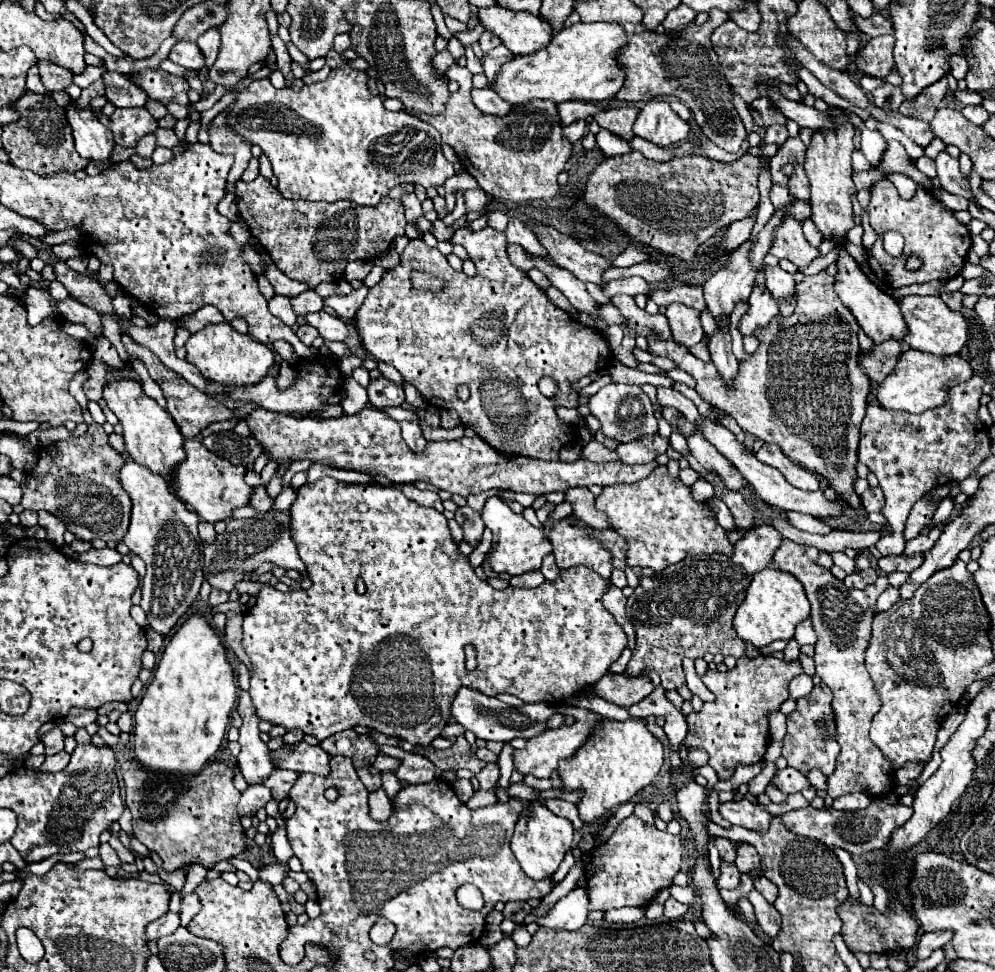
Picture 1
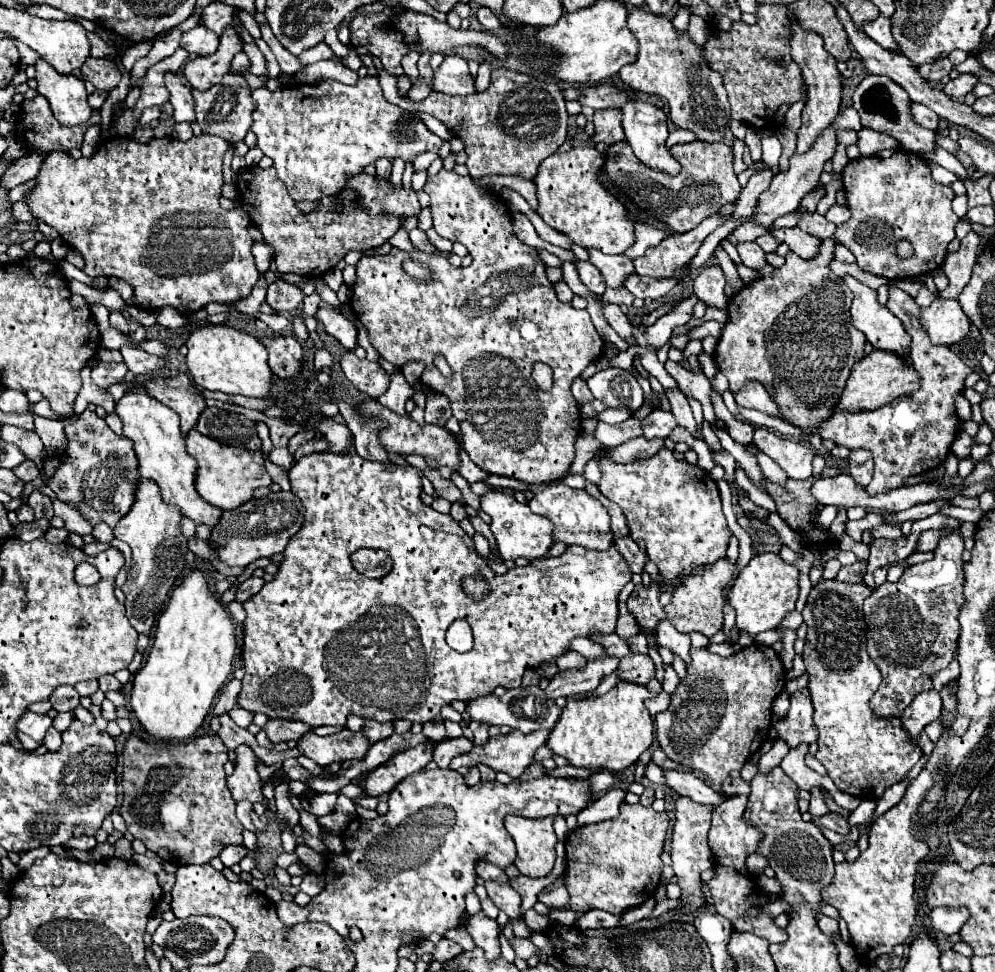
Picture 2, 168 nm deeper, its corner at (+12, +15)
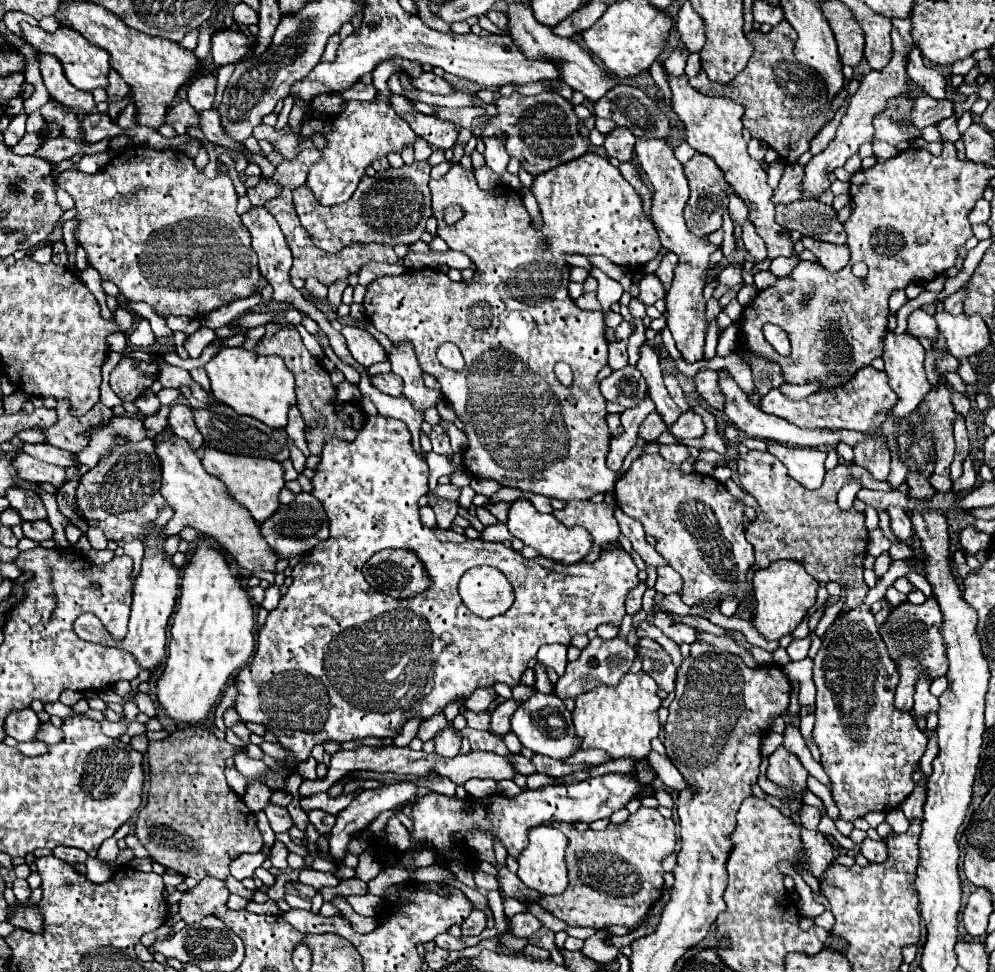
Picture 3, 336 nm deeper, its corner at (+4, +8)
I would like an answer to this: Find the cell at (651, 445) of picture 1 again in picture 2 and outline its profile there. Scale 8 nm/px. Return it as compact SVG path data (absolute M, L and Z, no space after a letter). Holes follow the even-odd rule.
M654 409L644 421L642 421L642 435L646 439L664 439L670 435L670 431L676 427L676 421L672 413Z

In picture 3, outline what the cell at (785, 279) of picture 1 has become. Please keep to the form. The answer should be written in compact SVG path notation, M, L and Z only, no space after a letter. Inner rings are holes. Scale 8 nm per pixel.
M748 220L742 224L742 242L744 242L744 248L754 256L756 262L764 260L764 240L760 240L756 230L752 228L752 222Z

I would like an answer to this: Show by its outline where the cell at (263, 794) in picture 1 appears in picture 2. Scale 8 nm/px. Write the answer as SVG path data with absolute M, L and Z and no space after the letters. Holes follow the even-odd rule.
M270 719L264 725L264 731L272 743L282 743L288 739L296 741L300 735L304 735L304 731L310 731L310 725L290 719Z

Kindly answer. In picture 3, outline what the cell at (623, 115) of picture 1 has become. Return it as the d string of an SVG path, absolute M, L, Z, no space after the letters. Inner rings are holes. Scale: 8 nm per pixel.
M616 128L606 136L604 150L608 152L608 156L616 158L618 162L632 162L634 144L636 144L636 138L632 136L632 132L628 132L626 128Z

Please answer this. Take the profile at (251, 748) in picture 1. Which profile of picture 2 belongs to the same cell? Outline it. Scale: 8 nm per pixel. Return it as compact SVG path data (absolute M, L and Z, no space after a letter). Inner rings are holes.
M242 743L234 749L234 755L236 755L234 773L228 777L228 789L232 793L232 799L236 803L262 801L262 793L260 793L262 779L256 771L256 755L252 747Z

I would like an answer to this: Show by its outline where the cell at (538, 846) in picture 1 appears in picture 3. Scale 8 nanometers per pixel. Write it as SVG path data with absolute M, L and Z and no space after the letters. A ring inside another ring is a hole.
M536 826L530 830L528 834L530 842L528 846L522 850L522 854L518 856L518 878L532 890L540 892L540 894L562 894L566 890L566 862L564 862L564 850L566 850L566 836L552 828L552 826Z

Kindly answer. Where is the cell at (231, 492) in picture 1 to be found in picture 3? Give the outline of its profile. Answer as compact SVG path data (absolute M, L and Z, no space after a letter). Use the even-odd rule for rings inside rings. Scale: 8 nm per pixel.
M206 448L202 464L204 464L208 474L216 476L218 480L222 480L228 486L230 494L250 510L250 514L254 516L254 520L258 524L266 522L280 508L278 494L286 484L282 464L276 464L274 460L260 460L260 458L224 454L224 452L218 452L218 450L212 450L212 448Z

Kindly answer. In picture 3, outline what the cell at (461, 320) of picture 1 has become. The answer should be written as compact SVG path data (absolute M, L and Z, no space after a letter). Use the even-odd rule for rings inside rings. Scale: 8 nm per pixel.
M588 152L542 172L534 178L532 186L543 219L540 230L534 228L522 204L522 196L510 186L498 184L486 192L478 188L474 172L464 170L460 164L454 164L442 178L430 180L438 236L452 250L470 256L476 266L476 278L468 284L452 282L446 274L432 268L404 272L402 276L384 276L368 286L364 308L366 318L384 332L392 344L410 342L416 348L422 370L440 382L446 402L464 422L468 450L464 450L462 458L464 468L472 476L564 502L590 500L594 494L612 492L618 480L618 474L606 466L612 434L606 424L606 398L600 394L600 382L596 378L608 364L608 342L604 340L604 314L580 310L568 294L570 268L566 254L602 254L626 270L636 270L656 258L662 244L650 216L644 212L640 194L622 178L618 168L604 162L598 154ZM450 204L464 208L464 218L454 226L448 226L442 218L444 208ZM444 342L452 342L460 348L466 360L462 372L448 370L438 362L436 350ZM556 362L566 362L574 370L572 388L566 388L556 378Z

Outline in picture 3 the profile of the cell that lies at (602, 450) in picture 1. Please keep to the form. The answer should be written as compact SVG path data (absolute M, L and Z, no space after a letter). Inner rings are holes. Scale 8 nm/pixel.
M652 412L646 416L646 420L642 422L640 426L640 438L648 440L648 442L654 442L662 432L666 432L668 426L664 424L664 420L660 418L658 412Z

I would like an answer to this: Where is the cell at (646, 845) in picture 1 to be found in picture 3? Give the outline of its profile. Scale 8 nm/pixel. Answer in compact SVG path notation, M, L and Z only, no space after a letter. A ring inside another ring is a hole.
M644 808L622 824L608 824L606 830L578 832L574 824L552 822L568 838L566 868L568 888L560 896L540 896L536 904L564 920L568 926L626 926L634 928L664 892L662 858L676 848L676 826L658 810Z

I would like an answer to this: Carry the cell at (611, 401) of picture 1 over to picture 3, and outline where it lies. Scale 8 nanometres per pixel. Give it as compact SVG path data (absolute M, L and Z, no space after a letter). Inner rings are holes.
M636 366L614 370L600 382L600 390L608 402L618 402L624 408L634 408L646 396L646 382Z

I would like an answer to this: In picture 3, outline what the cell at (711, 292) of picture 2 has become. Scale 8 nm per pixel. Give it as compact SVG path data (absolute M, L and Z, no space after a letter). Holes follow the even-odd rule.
M736 264L736 266L726 266L720 274L718 274L718 282L722 286L728 286L732 288L734 284L740 284L742 282L742 266Z

